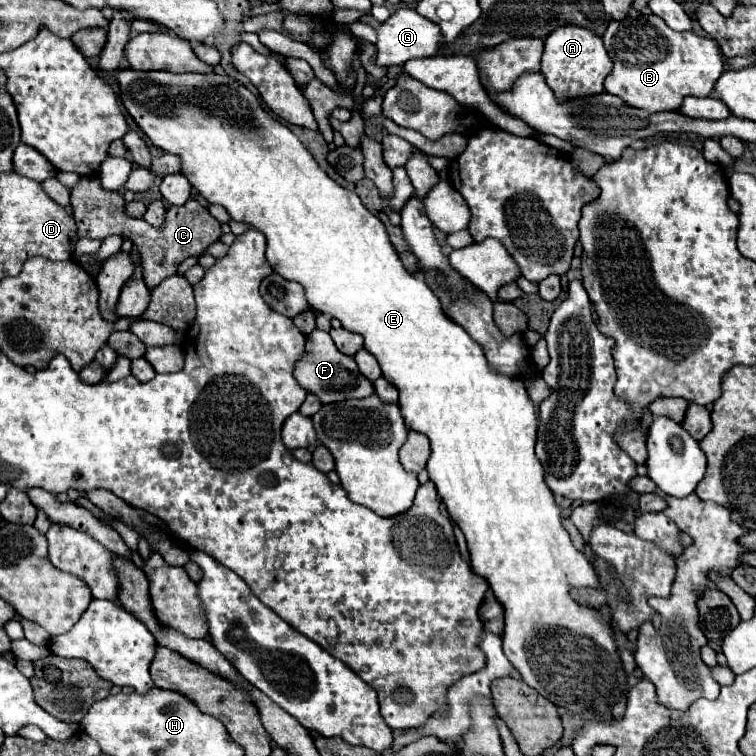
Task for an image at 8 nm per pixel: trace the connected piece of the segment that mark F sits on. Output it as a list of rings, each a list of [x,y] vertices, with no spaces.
[[[313,330],[307,336],[303,356],[295,364],[293,376],[299,382],[299,386],[303,386],[307,392],[315,394],[321,400],[321,404],[341,402],[341,400],[349,400],[349,398],[367,398],[373,394],[373,384],[357,370],[355,360],[351,356],[343,356],[335,348],[329,332],[321,332],[321,330]]]

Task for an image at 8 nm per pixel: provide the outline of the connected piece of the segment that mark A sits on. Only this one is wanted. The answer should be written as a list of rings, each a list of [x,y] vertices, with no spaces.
[[[565,24],[555,28],[545,38],[545,52],[541,58],[541,72],[547,80],[547,86],[553,88],[555,96],[559,100],[567,100],[573,96],[589,96],[589,94],[599,94],[603,90],[603,80],[611,72],[611,58],[603,46],[603,40],[587,30],[579,28],[575,24]]]

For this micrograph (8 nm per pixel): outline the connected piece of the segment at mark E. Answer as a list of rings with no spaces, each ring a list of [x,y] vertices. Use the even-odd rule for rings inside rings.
[[[131,68],[127,70],[119,70],[117,74],[119,86],[121,86],[121,100],[127,108],[127,112],[133,116],[133,120],[137,122],[137,126],[147,134],[147,138],[161,148],[163,152],[173,152],[181,158],[181,168],[185,178],[193,184],[193,188],[209,202],[209,204],[221,204],[227,208],[229,216],[237,222],[245,222],[253,228],[257,228],[259,232],[265,234],[267,238],[267,262],[273,266],[273,270],[277,270],[277,274],[281,274],[287,280],[295,280],[299,282],[305,292],[307,292],[307,302],[319,310],[321,314],[329,314],[331,318],[337,318],[345,330],[357,332],[365,338],[365,350],[371,352],[381,366],[383,378],[387,382],[391,382],[397,390],[399,390],[399,408],[401,414],[405,418],[405,424],[409,430],[415,430],[419,434],[425,434],[431,442],[431,456],[427,460],[427,472],[431,482],[437,486],[437,492],[443,500],[443,504],[447,506],[449,516],[453,518],[453,522],[461,528],[461,532],[465,534],[467,540],[467,548],[471,554],[471,568],[475,574],[483,576],[491,590],[495,592],[495,598],[501,602],[503,610],[505,610],[505,630],[503,630],[503,652],[509,658],[509,662],[519,670],[521,678],[535,688],[539,694],[543,694],[547,700],[551,700],[557,706],[565,706],[571,712],[581,712],[583,708],[595,708],[597,712],[603,712],[607,706],[613,706],[619,698],[619,694],[625,694],[625,672],[621,666],[621,660],[617,656],[617,646],[613,642],[611,636],[611,622],[609,618],[609,610],[593,610],[593,608],[585,608],[579,606],[571,594],[569,588],[571,586],[599,586],[597,574],[591,566],[591,562],[585,558],[583,552],[575,550],[575,546],[569,540],[567,530],[561,526],[561,510],[557,508],[551,490],[547,488],[545,480],[543,480],[543,466],[535,456],[535,438],[537,438],[537,416],[535,416],[535,406],[523,386],[521,380],[513,380],[507,376],[499,376],[495,370],[489,368],[485,354],[481,350],[481,346],[455,322],[451,322],[441,308],[439,298],[431,292],[431,288],[427,286],[427,282],[419,276],[413,276],[411,272],[405,270],[405,266],[401,264],[387,232],[385,226],[379,218],[375,218],[359,200],[359,196],[343,186],[339,186],[335,180],[331,180],[315,162],[315,158],[305,150],[305,146],[299,142],[299,138],[285,126],[281,124],[277,118],[273,118],[259,102],[259,98],[247,90],[243,84],[231,80],[229,76],[219,76],[219,74],[171,74],[171,72],[135,72]]]

